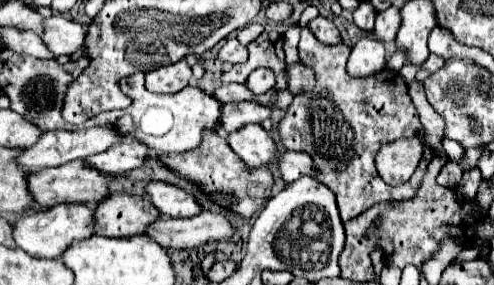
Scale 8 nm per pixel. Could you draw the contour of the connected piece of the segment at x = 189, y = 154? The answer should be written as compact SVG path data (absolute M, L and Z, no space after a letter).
M211 131L201 141L201 147L193 151L185 151L181 155L159 155L159 159L167 167L171 167L175 173L199 183L215 203L219 203L221 207L233 209L243 217L251 217L255 211L259 211L265 205L265 201L271 197L271 189L275 183L267 167L261 167L261 169L245 167L245 163L237 159L237 153L231 151L229 143L219 133L211 133Z

